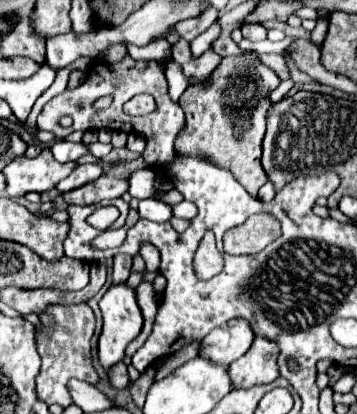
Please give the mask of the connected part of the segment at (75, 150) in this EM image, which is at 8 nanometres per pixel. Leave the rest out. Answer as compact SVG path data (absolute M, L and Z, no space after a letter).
M55 141L49 145L49 151L53 153L53 157L59 161L59 163L67 163L67 161L77 161L81 157L87 157L91 155L87 151L87 147L83 143L71 143L71 141Z

